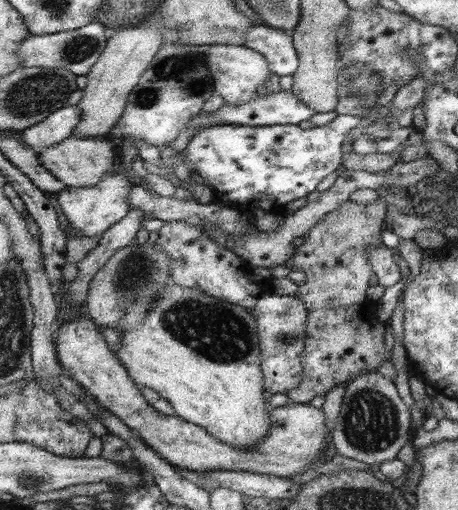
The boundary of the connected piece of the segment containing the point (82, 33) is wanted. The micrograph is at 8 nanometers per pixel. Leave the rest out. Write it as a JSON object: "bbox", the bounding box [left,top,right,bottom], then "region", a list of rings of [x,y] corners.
{"bbox":[18,22,107,76],"region":[[[89,22],[88,24],[54,34],[28,35],[22,45],[18,47],[18,56],[22,58],[22,66],[26,68],[64,68],[70,70],[77,76],[84,76],[92,68],[92,65],[100,58],[105,49],[107,39],[106,27],[100,22]]]}

